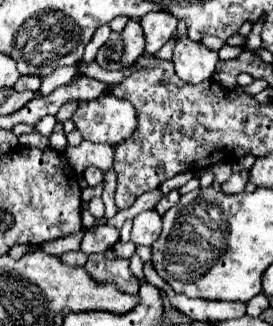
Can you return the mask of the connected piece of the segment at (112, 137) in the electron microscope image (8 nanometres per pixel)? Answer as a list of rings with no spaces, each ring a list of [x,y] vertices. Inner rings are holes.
[[[104,94],[90,102],[80,102],[72,116],[84,140],[116,146],[136,132],[136,112],[128,100]]]

